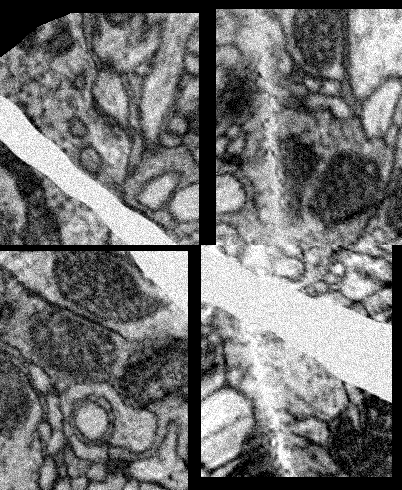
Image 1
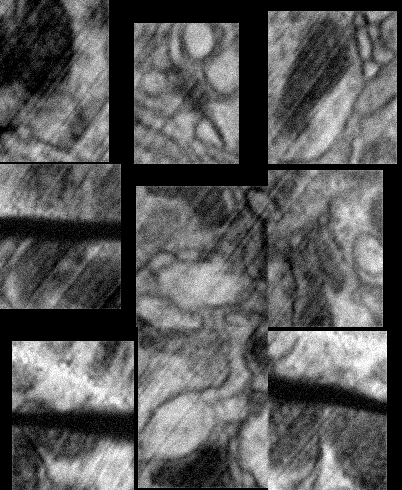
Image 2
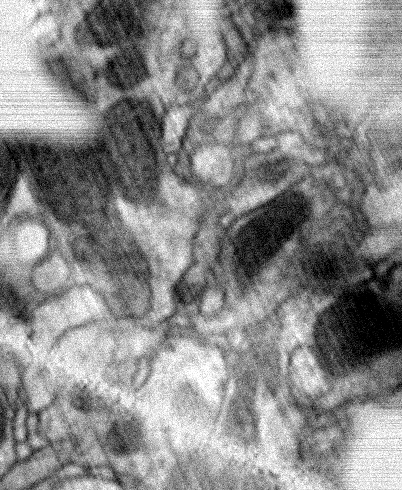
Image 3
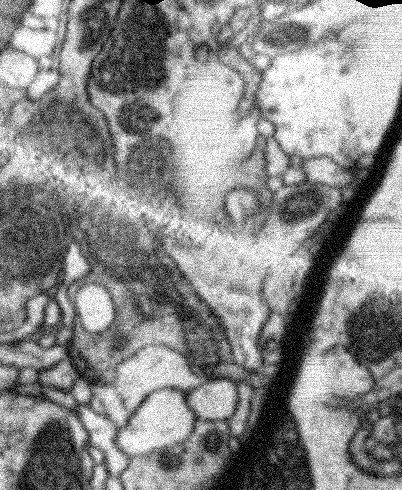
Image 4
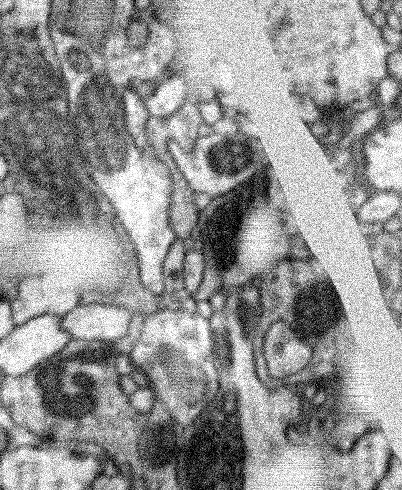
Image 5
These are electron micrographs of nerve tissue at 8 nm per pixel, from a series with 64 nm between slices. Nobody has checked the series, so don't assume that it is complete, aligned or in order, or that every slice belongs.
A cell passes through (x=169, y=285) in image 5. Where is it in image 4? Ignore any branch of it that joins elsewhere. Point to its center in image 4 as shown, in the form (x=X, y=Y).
(x=272, y=342)

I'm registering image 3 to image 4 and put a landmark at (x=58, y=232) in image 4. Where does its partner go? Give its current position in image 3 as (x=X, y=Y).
(x=10, y=164)

